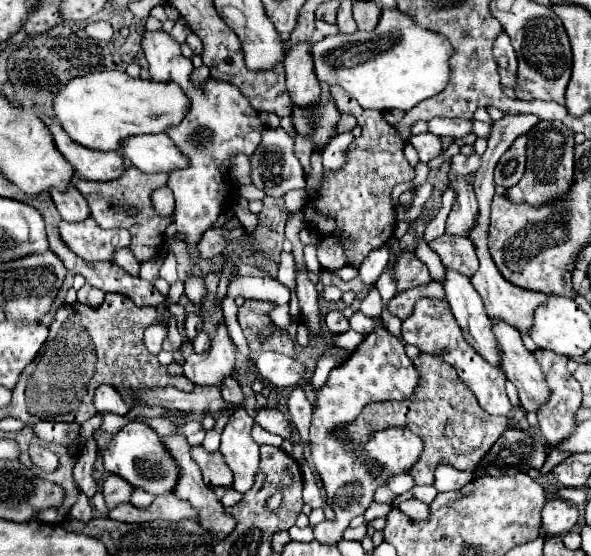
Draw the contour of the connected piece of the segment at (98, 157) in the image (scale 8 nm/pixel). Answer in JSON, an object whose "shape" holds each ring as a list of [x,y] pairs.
{"shape":[[[59,124],[49,126],[59,152],[71,162],[79,178],[85,180],[115,180],[125,172],[123,158],[117,152],[99,152],[75,144]]]}

